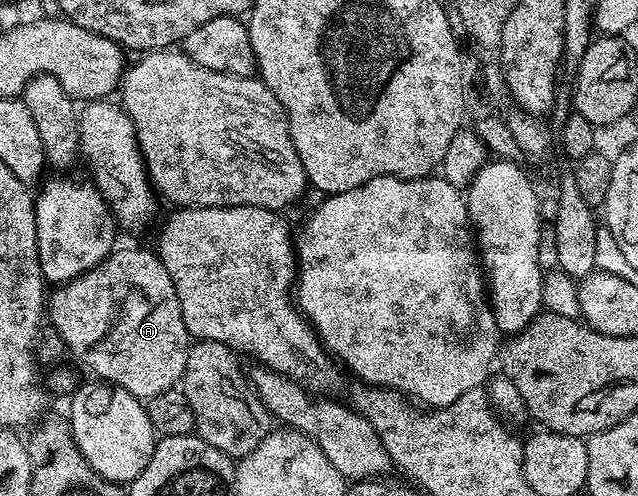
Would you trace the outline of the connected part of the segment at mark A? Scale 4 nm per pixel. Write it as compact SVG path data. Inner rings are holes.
M122 248L110 253L106 259L101 260L95 268L88 270L83 276L77 276L74 280L67 281L66 284L55 287L54 292L48 296L48 320L54 323L53 331L60 337L63 345L78 360L83 360L92 371L95 372L99 381L112 384L116 388L123 388L128 394L138 397L145 402L151 400L156 394L164 394L171 391L181 381L186 363L192 337L190 331L184 326L184 314L180 314L180 298L176 294L176 286L172 286L172 278L168 278L168 270L164 270L162 260L153 251L146 248Z

